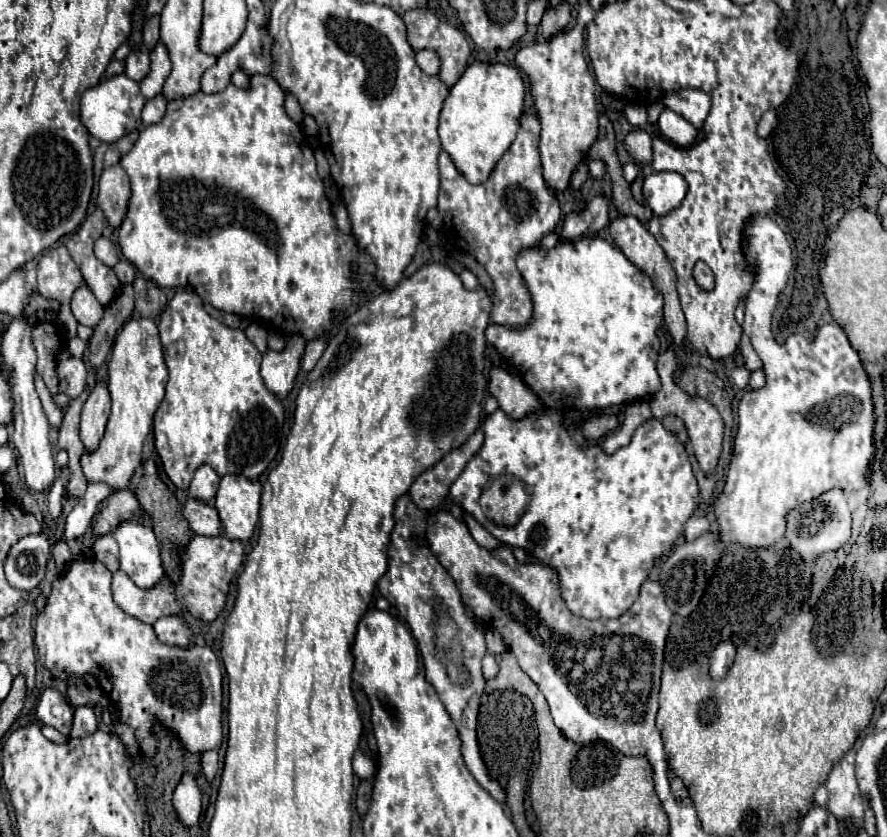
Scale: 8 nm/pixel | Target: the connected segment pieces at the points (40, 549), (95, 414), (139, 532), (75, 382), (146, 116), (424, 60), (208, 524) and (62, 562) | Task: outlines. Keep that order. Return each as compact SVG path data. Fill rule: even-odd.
M25 535L7 553L5 575L11 587L33 591L45 577L47 555L51 551L49 539L43 535Z
M97 381L81 413L81 439L85 449L97 449L109 419L109 411L111 411L111 397L107 383Z
M119 523L113 537L121 549L121 569L139 587L153 587L163 577L161 549L153 529L139 523Z
M69 357L65 361L59 361L57 373L59 373L59 391L65 393L69 399L75 399L85 391L87 369L81 359Z
M159 93L155 99L149 99L143 107L143 125L151 125L151 123L159 123L159 119L163 119L165 115L165 107L167 107L167 99Z
M419 51L417 53L417 63L419 63L421 71L427 73L427 75L437 75L439 73L441 63L439 63L437 53L433 53L433 51Z
M189 499L185 509L183 509L185 519L189 521L189 527L197 535L209 535L215 537L221 533L221 523L219 523L219 513L211 503L199 501L199 499Z
M57 541L53 545L53 559L57 565L57 573L61 573L65 569L65 565L71 561L71 551L69 551L69 545L65 541Z

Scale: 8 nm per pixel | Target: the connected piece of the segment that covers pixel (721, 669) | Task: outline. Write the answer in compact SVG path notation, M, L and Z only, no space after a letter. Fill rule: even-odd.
M729 639L717 643L717 647L713 649L713 655L711 655L711 663L709 663L709 677L713 681L719 681L727 675L731 663L735 661L735 643Z

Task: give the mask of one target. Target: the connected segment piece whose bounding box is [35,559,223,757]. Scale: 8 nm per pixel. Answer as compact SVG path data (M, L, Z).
M75 559L67 565L63 575L55 577L53 589L47 597L45 611L35 621L35 645L39 661L51 671L57 679L67 679L71 675L83 677L91 673L99 679L99 685L109 693L111 701L119 705L121 721L129 725L135 733L135 739L145 757L153 757L157 751L157 735L153 729L157 725L171 731L187 751L203 753L209 749L219 749L223 739L221 727L221 667L215 653L209 647L175 647L161 643L153 631L153 625L147 625L127 613L123 613L111 597L111 577L113 573L99 563L97 559Z

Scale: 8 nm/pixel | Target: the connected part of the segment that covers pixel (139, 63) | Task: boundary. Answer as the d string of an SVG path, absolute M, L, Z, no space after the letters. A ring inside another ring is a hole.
M133 51L125 59L125 75L141 81L149 73L149 55L145 51Z

